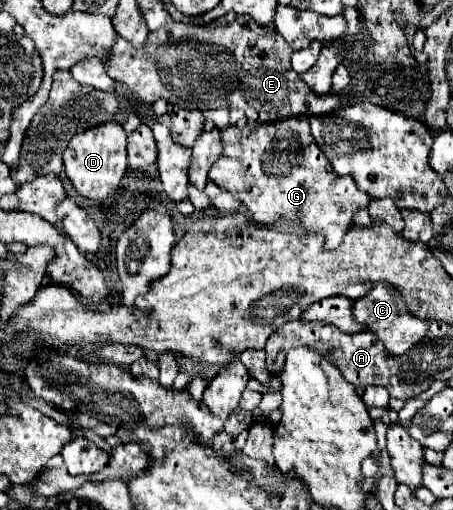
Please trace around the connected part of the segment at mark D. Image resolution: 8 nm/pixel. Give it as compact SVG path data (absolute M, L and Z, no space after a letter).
M104 122L88 128L72 136L68 148L62 152L62 158L66 174L76 190L84 198L104 200L118 188L122 176L126 174L126 132L118 122Z

